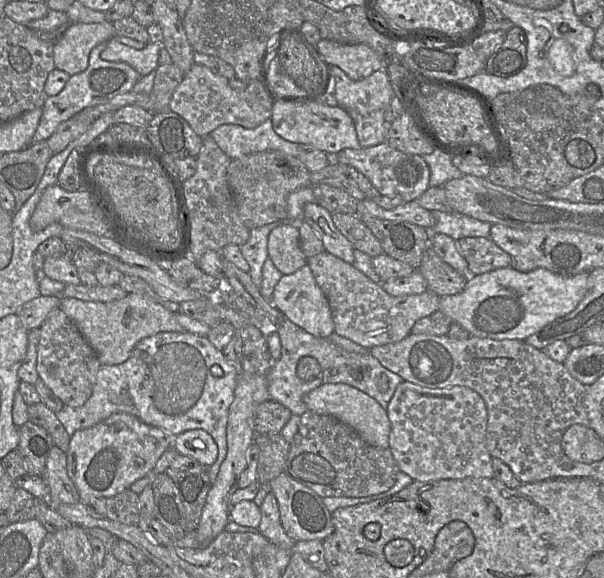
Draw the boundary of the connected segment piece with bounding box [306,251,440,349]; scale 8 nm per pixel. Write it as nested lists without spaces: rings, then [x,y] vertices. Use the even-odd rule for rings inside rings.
[[[326,251],[308,258],[306,264],[328,300],[334,333],[366,349],[401,341],[410,334],[417,320],[438,310],[440,297],[432,291],[392,296],[352,264]]]

